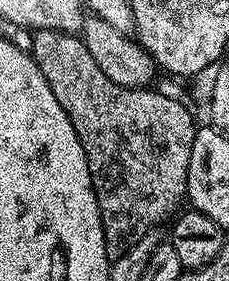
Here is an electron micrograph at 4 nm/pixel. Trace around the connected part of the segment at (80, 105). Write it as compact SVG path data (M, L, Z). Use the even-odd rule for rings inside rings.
M55 29L37 30L29 54L40 67L44 79L48 79L48 87L52 87L56 103L64 107L80 139L80 147L84 147L102 212L106 253L112 259L122 257L131 245L136 244L138 238L158 227L154 225L160 224L166 216L169 218L179 208L178 200L183 200L186 192L188 163L192 159L192 143L196 132L194 117L176 98L165 97L157 93L154 87L129 89L120 87L120 83L112 83L112 79L100 71L96 59L92 59L81 36Z

